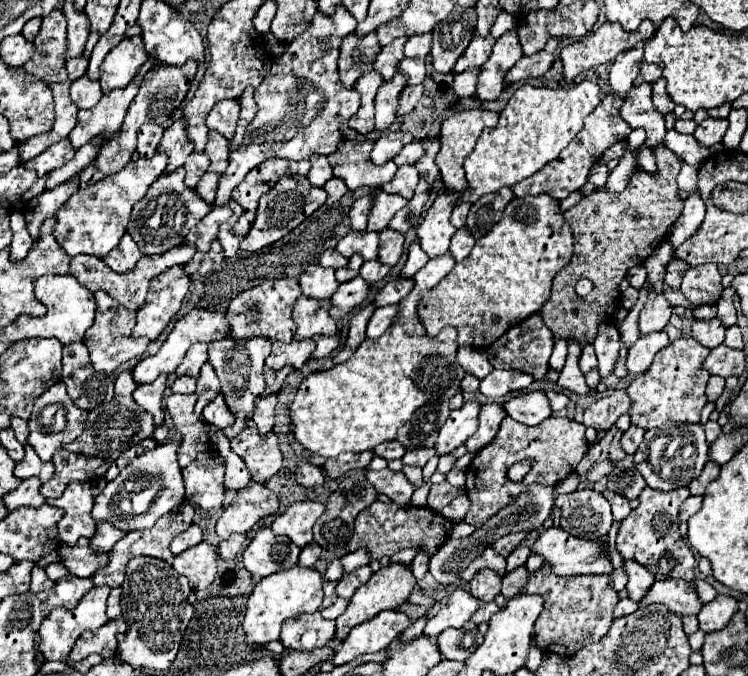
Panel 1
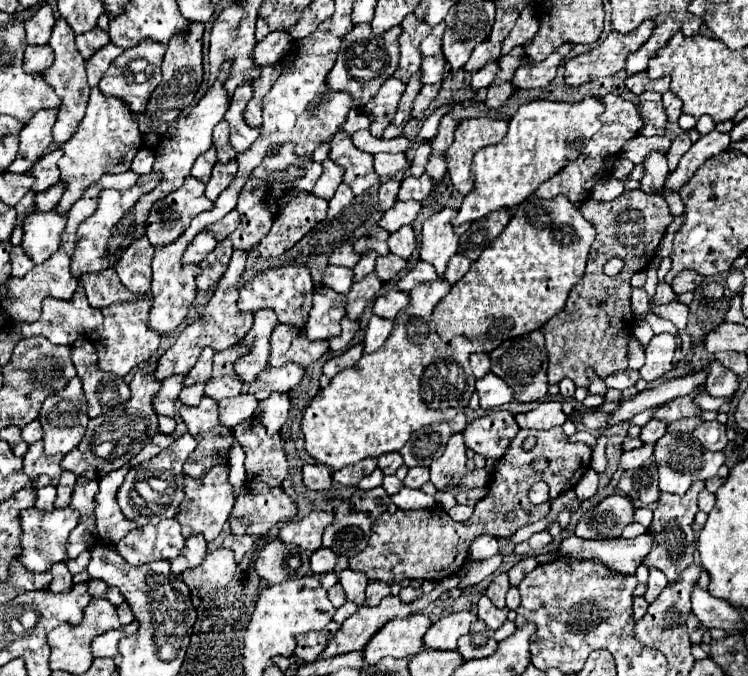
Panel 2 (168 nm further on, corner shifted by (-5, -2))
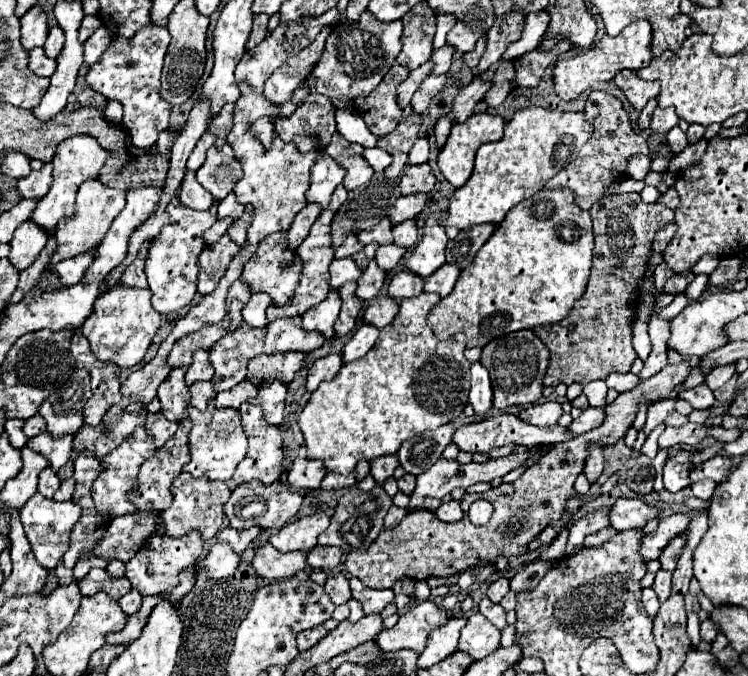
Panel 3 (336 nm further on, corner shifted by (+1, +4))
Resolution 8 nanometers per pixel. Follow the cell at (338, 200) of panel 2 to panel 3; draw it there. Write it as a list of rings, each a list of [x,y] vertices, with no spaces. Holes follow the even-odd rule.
[[[340,184],[332,196],[332,202],[330,206],[320,214],[320,218],[314,222],[308,238],[300,244],[300,248],[296,250],[298,258],[302,258],[304,262],[304,268],[302,268],[302,274],[300,274],[300,280],[298,280],[298,290],[294,292],[294,298],[290,298],[290,306],[278,306],[276,302],[272,302],[266,310],[266,320],[268,324],[274,322],[274,318],[286,318],[286,316],[302,316],[306,310],[310,310],[310,306],[316,306],[318,302],[326,300],[326,294],[330,294],[330,272],[328,272],[328,266],[330,262],[334,260],[334,250],[332,250],[332,234],[330,234],[330,222],[334,218],[334,214],[338,212],[338,208],[342,206],[342,202],[346,202],[348,198],[348,192],[346,188]]]

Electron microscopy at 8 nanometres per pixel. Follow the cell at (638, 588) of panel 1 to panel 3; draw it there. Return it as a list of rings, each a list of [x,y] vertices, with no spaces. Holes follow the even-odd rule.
[[[658,570],[652,588],[658,594],[658,600],[666,602],[666,598],[670,596],[670,590],[672,590],[672,574],[666,572],[666,570]]]

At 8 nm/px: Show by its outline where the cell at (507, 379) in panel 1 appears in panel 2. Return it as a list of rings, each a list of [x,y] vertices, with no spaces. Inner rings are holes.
[[[492,372],[476,382],[476,392],[480,396],[482,408],[498,408],[506,402],[512,402],[512,390]]]

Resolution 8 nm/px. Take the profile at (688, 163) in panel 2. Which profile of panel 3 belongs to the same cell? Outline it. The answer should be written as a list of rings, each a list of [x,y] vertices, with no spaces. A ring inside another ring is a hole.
[[[670,188],[666,194],[662,194],[660,196],[660,200],[658,200],[662,206],[666,206],[666,208],[672,208],[672,210],[676,210],[678,208],[678,204],[680,204],[680,198],[678,198],[678,192],[674,190],[674,188]]]

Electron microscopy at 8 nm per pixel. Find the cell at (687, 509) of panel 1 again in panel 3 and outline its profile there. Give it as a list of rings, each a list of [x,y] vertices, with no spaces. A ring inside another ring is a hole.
[[[700,480],[700,482],[692,484],[694,496],[696,496],[696,498],[702,498],[702,500],[710,500],[714,488],[716,488],[716,482],[714,482],[714,480]]]

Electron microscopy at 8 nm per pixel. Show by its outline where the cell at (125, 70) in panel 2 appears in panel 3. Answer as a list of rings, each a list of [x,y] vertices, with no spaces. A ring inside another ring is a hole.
[[[144,26],[132,38],[114,38],[106,52],[94,62],[86,72],[86,82],[92,90],[104,94],[106,98],[114,98],[124,106],[122,124],[132,136],[134,146],[150,148],[162,130],[168,128],[170,118],[170,102],[160,96],[160,74],[164,64],[164,54],[170,44],[170,34],[166,28]]]

